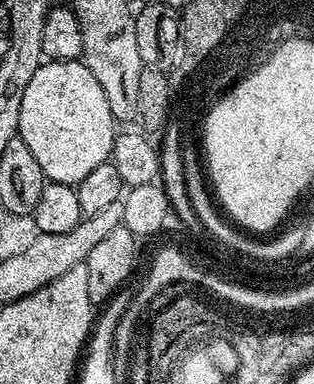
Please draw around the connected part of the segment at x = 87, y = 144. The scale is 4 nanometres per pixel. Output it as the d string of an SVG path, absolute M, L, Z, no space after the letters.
M48 60L29 79L25 99L21 99L18 140L33 151L33 159L41 163L48 182L78 185L93 167L104 164L112 156L117 122L109 111L101 83L93 79L82 60Z

